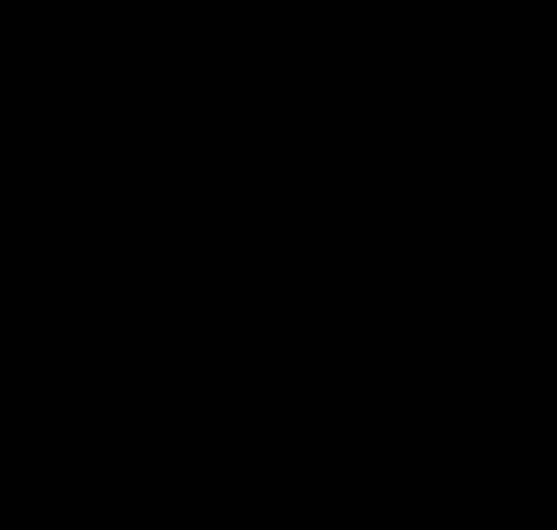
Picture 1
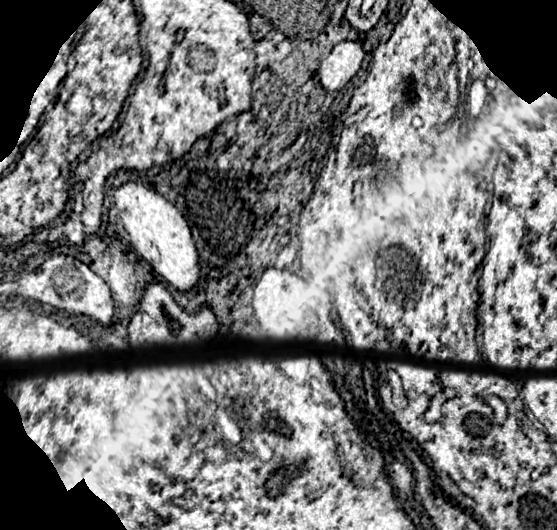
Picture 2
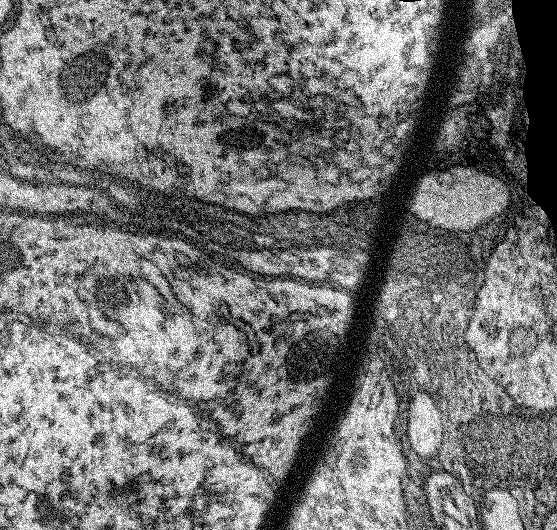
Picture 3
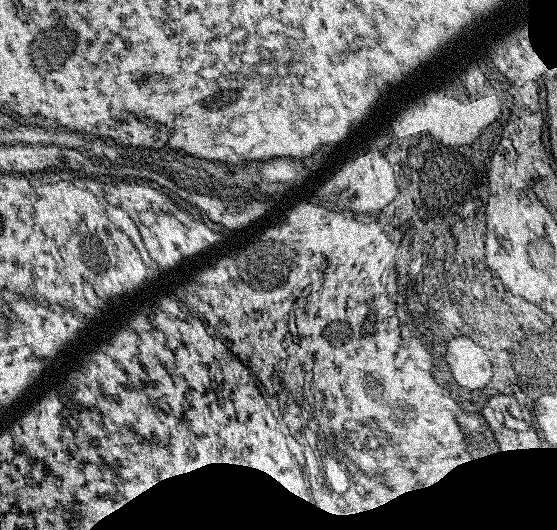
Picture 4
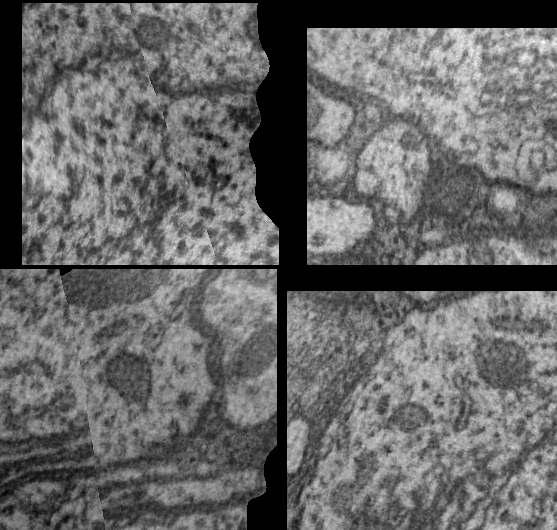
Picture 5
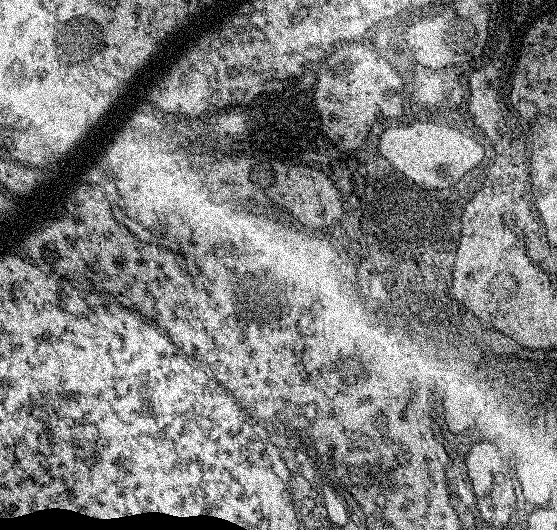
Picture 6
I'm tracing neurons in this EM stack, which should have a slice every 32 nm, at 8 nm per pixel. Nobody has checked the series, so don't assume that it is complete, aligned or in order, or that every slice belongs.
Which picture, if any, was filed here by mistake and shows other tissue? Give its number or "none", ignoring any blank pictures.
none

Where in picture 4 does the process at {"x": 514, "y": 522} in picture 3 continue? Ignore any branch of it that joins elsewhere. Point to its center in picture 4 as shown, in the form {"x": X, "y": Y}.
{"x": 553, "y": 416}

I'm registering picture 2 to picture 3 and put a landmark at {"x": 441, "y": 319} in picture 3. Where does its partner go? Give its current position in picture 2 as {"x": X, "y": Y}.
{"x": 259, "y": 140}

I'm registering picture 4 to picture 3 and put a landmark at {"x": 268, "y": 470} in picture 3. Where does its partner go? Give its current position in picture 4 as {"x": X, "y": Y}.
{"x": 256, "y": 375}

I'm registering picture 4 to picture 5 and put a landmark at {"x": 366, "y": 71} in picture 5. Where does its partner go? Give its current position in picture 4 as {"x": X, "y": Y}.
{"x": 434, "y": 35}

